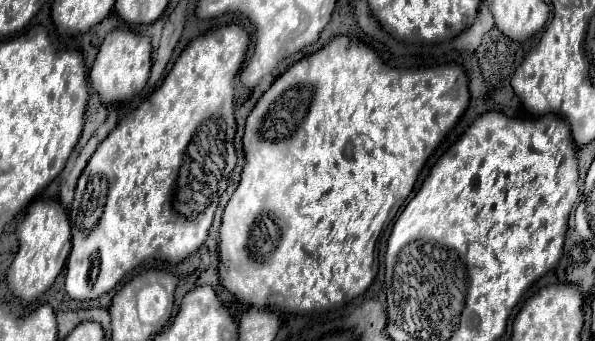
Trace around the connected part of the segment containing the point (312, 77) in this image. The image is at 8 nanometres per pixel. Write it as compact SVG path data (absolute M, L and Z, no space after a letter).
M336 36L320 48L318 52L298 60L292 64L276 82L262 94L256 108L250 112L246 120L244 132L244 154L246 164L242 170L240 184L232 194L230 202L224 208L222 226L220 226L220 266L218 274L226 290L230 290L240 302L256 306L256 308L280 308L286 312L300 312L310 310L314 306L332 306L342 300L352 300L360 296L370 282L374 280L372 260L374 260L374 246L384 230L384 226L392 220L394 212L404 204L408 194L412 192L418 174L428 160L428 156L436 150L440 140L448 134L450 128L458 122L470 102L468 94L468 76L462 66L450 62L444 66L430 66L430 68L414 68L414 70L398 70L390 68L372 48L362 44L352 36Z

